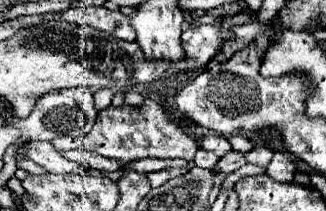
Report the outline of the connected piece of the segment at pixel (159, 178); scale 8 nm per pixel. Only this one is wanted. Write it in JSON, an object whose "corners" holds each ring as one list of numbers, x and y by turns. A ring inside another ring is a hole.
{"corners":[[164,168,164,170,158,170,158,172,150,172,148,180,150,180,152,186,162,186,166,180,170,180,174,176,180,176,184,172,186,172,186,168]]}

